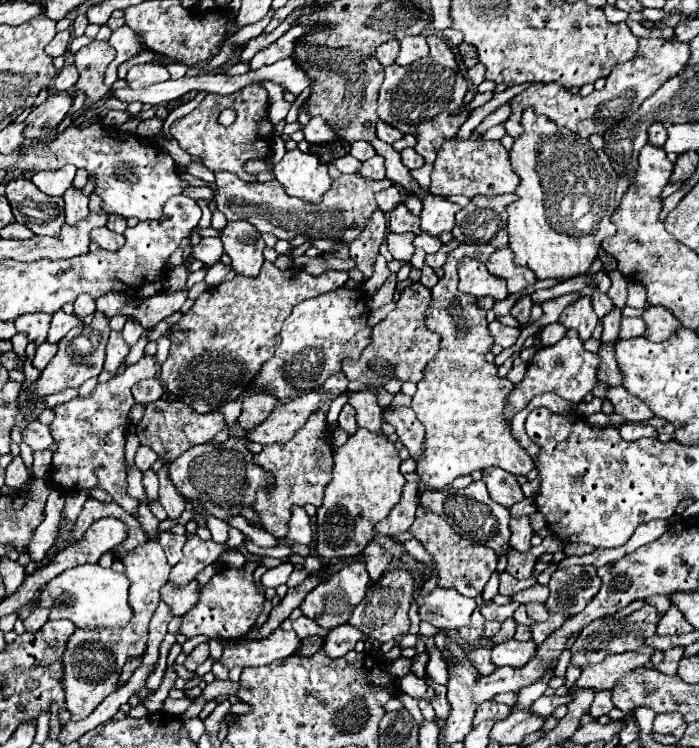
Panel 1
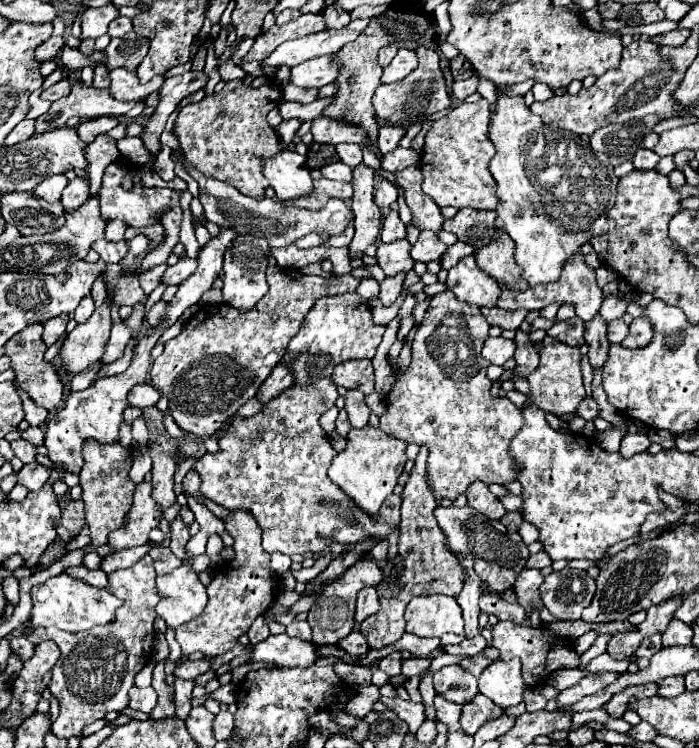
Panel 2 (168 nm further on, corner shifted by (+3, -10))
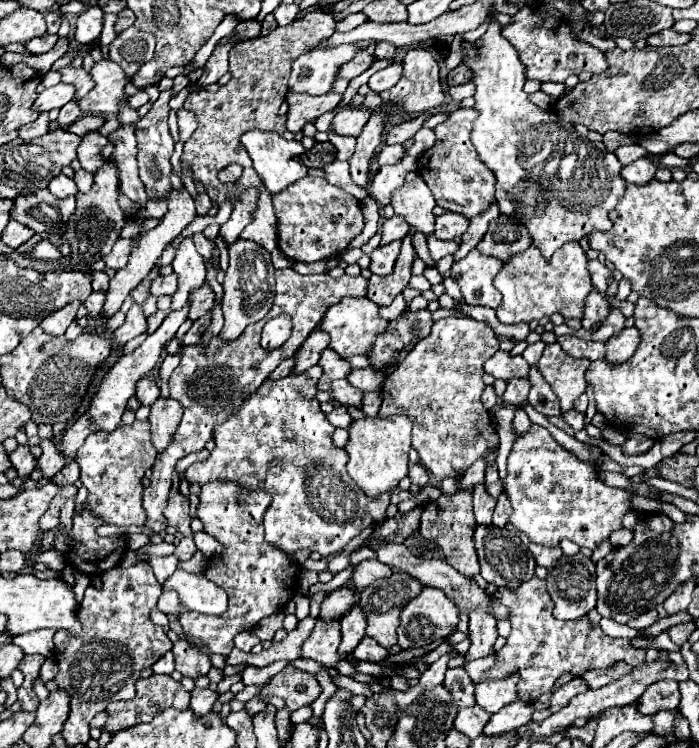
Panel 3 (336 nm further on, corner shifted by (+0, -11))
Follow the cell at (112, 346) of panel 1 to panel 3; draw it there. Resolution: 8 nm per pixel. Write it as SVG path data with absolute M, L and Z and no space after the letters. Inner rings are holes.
M134 304L134 306L126 312L124 324L114 330L114 342L122 346L122 344L126 344L128 340L140 336L142 332L146 332L146 316L144 316L142 308Z

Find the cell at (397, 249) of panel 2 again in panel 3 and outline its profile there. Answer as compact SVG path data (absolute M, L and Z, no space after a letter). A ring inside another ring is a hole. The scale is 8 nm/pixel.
M394 240L394 242L388 244L388 246L376 248L376 250L370 254L370 258L372 258L372 262L370 262L370 272L372 272L372 274L380 274L380 276L390 274L392 268L394 268L394 264L396 264L396 256L400 254L400 244L402 244L402 240Z

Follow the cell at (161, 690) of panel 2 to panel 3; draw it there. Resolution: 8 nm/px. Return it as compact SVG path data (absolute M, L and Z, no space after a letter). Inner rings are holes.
M152 674L150 678L140 678L136 682L136 698L130 702L112 702L108 704L108 714L112 716L106 726L102 730L110 730L110 732L118 732L122 728L130 728L134 724L142 724L152 720L156 714L160 714L164 708L180 708L186 710L190 702L190 694L180 686L180 682L176 682L172 676L168 674Z

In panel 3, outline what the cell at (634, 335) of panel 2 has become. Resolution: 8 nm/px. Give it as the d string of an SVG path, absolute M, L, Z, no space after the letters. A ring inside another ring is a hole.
M636 326L624 328L606 342L606 358L610 362L626 362L638 348L638 342L640 342L640 332L636 332Z

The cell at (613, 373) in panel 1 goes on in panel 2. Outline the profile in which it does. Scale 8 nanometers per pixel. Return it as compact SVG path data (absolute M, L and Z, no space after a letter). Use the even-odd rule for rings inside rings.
M595 315L591 321L585 323L585 343L589 345L589 363L593 367L603 367L605 355L609 349L609 341L605 339L605 319L601 315Z

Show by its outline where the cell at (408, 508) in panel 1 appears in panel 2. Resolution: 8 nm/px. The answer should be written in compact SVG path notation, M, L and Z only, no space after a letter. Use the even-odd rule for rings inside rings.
M323 377L309 385L293 385L285 389L281 395L271 399L265 409L261 409L253 417L239 417L235 415L229 425L221 431L219 437L219 451L207 453L201 461L193 465L193 471L201 477L199 493L211 499L213 503L225 509L251 509L253 517L257 519L263 531L263 549L267 553L323 553L329 549L329 541L353 545L361 539L369 537L387 537L391 531L399 527L399 509L401 497L389 495L377 517L371 517L357 509L353 499L345 495L333 481L327 479L329 461L337 455L331 447L327 433L319 425L319 417L335 405L339 397L337 387L329 377Z

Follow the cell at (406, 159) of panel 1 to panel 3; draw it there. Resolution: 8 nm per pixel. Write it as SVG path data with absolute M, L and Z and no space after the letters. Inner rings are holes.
M396 144L396 146L384 146L382 152L378 154L378 162L382 166L386 166L386 164L398 164L404 156L406 156L406 148L404 146L400 146L400 144Z

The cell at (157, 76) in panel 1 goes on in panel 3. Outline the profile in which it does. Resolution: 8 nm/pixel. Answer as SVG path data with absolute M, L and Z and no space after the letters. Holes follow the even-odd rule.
M100 60L92 66L90 70L92 80L96 82L94 90L80 100L80 108L84 114L118 114L122 110L122 104L126 102L126 84L130 78L124 74L124 70L110 62L110 60Z

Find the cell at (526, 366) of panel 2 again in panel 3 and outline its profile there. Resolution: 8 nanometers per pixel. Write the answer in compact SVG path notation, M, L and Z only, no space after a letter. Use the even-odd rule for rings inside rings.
M512 378L508 380L508 386L506 386L506 392L502 394L502 400L504 404L514 404L514 406L522 406L526 400L528 400L528 392L530 392L532 384L530 384L530 378Z

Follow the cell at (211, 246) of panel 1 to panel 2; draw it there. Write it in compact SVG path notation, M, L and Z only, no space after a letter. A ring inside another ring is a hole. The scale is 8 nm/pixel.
M185 257L185 259L177 261L173 267L167 267L167 271L161 277L161 283L163 285L179 285L181 281L185 281L195 271L195 267L197 267L197 261Z

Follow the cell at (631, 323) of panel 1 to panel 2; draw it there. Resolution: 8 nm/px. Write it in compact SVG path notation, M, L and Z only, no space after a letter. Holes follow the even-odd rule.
M615 319L613 323L607 325L609 343L621 343L621 339L625 339L625 335L627 335L627 325L623 323L623 319Z

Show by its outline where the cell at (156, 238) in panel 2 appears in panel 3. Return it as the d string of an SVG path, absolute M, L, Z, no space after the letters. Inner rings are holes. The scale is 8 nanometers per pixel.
M172 190L172 192L170 192L170 198L168 198L168 212L166 212L164 218L160 220L160 224L158 224L156 228L152 228L152 230L148 230L148 232L138 234L138 236L132 238L134 248L132 248L132 256L130 256L126 268L118 270L116 276L110 280L110 290L108 290L106 302L104 302L104 316L102 316L104 320L110 318L112 314L116 314L116 312L120 310L122 302L130 296L130 292L146 278L146 274L148 274L148 272L152 270L152 266L158 262L158 258L162 256L164 248L166 248L194 218L196 218L196 210L194 210L194 200L190 198L190 194L188 194L186 190L182 190L182 192L174 192L174 190Z

